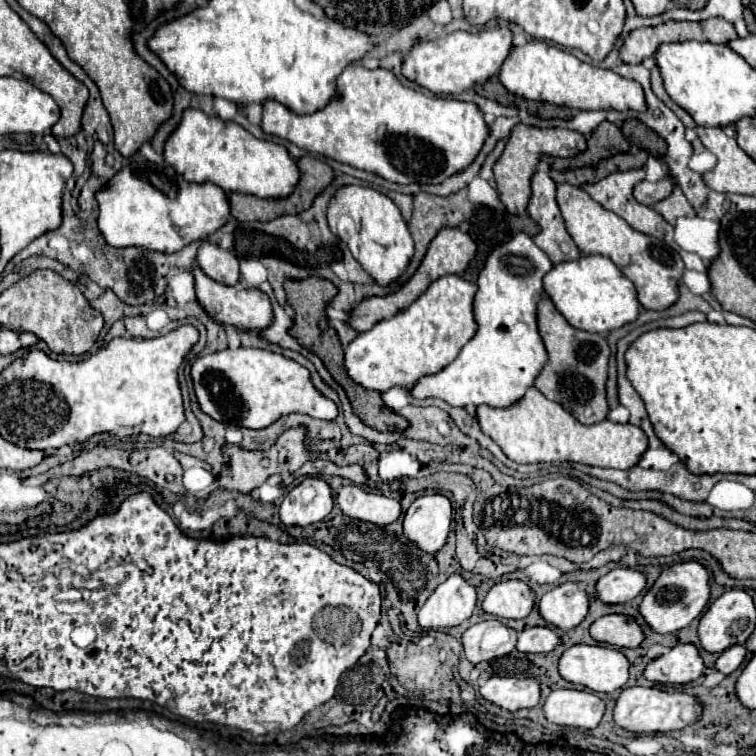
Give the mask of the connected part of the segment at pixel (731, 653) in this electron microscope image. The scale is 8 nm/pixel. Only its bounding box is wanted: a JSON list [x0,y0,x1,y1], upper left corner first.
[716,644,748,674]

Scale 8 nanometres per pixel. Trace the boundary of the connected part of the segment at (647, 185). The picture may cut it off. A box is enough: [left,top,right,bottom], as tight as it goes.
[632,178,674,206]

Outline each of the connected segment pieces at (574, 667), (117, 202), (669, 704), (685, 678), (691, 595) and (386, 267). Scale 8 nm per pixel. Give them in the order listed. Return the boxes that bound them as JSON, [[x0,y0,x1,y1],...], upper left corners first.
[[558,644,630,694],[94,160,230,254],[614,686,704,734],[644,644,704,684],[640,562,710,634],[328,184,414,286]]

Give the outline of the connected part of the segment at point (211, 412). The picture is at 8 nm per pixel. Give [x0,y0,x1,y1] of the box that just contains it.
[190,348,338,428]

